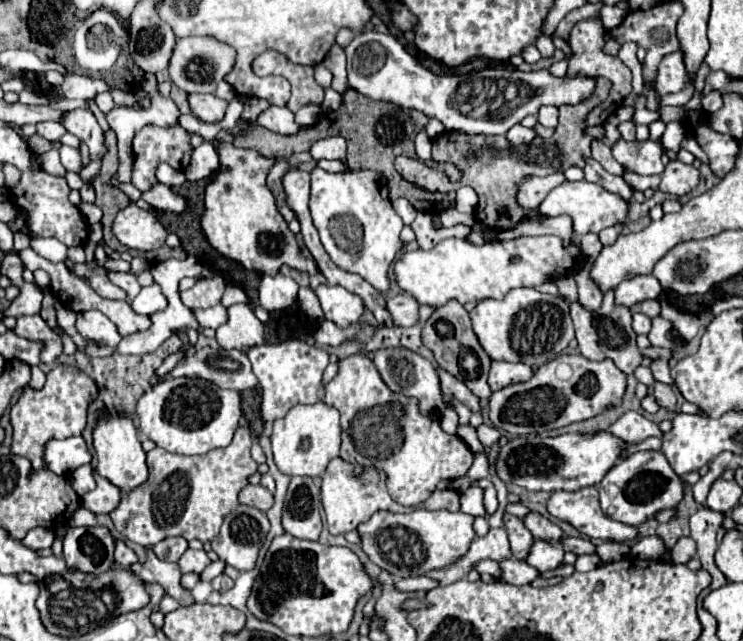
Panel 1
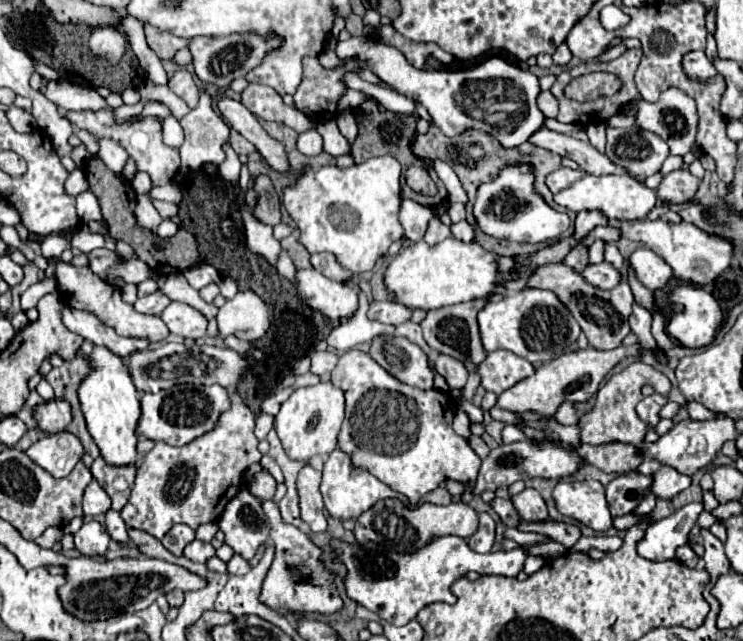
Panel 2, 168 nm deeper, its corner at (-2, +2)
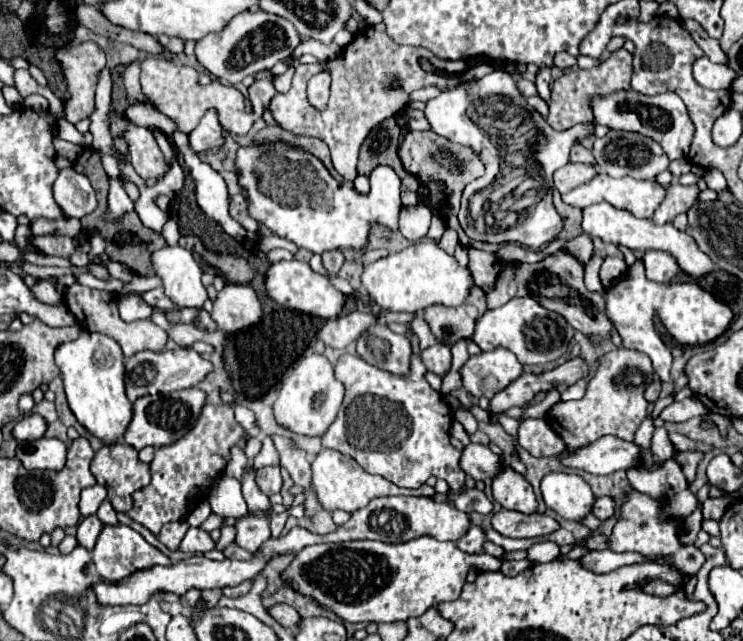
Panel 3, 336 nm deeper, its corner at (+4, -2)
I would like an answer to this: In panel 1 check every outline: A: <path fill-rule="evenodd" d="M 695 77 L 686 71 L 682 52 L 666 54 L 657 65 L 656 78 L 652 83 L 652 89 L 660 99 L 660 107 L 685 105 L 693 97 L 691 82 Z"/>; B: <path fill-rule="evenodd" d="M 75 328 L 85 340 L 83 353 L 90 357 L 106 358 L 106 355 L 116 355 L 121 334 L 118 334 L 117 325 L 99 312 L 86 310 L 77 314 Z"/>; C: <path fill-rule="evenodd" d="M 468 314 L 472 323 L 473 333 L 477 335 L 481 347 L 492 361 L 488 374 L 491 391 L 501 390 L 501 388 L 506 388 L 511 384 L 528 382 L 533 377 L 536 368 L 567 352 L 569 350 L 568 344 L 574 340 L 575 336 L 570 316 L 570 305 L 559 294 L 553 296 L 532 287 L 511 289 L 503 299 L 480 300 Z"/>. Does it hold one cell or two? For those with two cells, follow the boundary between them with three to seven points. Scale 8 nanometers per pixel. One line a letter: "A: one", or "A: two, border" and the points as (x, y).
A: two, border (690, 84), (676, 92), (667, 93), (659, 98)
B: one
C: two, border (492, 361), (522, 362), (534, 370)

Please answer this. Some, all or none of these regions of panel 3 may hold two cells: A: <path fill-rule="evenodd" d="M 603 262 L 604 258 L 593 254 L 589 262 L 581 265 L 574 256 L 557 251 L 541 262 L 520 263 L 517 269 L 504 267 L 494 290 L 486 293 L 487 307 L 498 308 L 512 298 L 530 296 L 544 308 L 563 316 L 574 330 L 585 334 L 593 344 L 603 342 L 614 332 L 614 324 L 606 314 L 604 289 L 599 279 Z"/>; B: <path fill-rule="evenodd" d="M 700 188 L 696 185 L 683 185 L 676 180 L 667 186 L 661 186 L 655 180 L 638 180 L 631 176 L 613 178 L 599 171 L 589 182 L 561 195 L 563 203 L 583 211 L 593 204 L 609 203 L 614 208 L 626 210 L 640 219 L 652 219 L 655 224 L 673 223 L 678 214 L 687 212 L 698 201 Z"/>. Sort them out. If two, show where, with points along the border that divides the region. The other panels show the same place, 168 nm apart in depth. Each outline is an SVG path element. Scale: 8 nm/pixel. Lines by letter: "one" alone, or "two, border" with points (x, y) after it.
A: two, border (584, 265), (583, 283), (590, 290), (602, 293)
B: two, border (665, 187), (664, 196), (654, 209), (652, 218)

